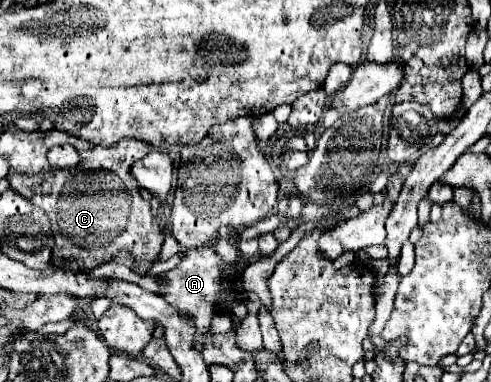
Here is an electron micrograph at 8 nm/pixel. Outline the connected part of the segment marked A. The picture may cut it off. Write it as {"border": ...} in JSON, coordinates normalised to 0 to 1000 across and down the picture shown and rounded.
{"border":[[[405,647],[405,652],[393,652],[393,657],[377,657],[377,673],[373,683],[356,699],[360,709],[340,709],[332,720],[336,730],[336,751],[328,757],[328,772],[365,814],[389,825],[397,835],[397,851],[401,851],[401,872],[397,872],[397,908],[409,914],[413,903],[413,877],[430,877],[426,866],[426,846],[430,846],[430,825],[438,819],[438,783],[446,777],[446,751],[442,741],[466,741],[470,730],[454,736],[450,730],[450,683],[446,673],[438,668],[434,647]]]}

